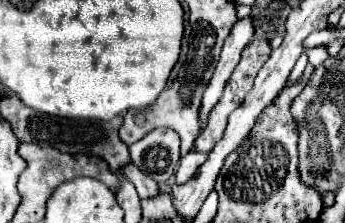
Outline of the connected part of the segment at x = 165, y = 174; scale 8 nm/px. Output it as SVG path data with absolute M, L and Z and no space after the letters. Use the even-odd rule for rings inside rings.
M153 129L129 147L131 161L157 183L167 181L179 165L179 135L173 129Z

